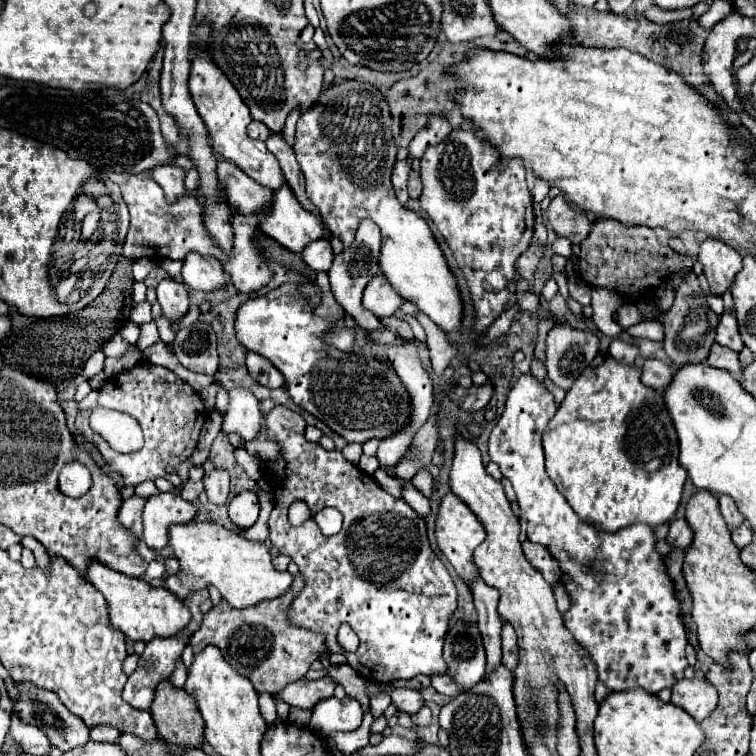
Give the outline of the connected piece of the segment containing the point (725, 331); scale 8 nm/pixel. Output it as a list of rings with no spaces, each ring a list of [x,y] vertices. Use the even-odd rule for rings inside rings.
[[[722,313],[720,315],[720,325],[718,325],[718,331],[716,331],[716,343],[732,349],[736,353],[742,351],[744,343],[740,339],[740,331],[738,331],[738,323],[736,323],[734,313]]]

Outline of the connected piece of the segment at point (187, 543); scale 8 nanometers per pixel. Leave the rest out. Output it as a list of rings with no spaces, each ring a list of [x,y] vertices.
[[[190,521],[184,525],[172,525],[170,547],[182,565],[180,587],[176,591],[180,599],[186,599],[194,591],[214,585],[222,599],[226,599],[232,607],[244,609],[280,597],[292,583],[292,575],[288,571],[278,571],[274,567],[272,555],[264,543],[254,543],[232,529],[222,527],[220,523]]]

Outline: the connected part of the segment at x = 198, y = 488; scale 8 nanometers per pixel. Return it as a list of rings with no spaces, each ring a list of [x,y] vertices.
[[[186,481],[186,483],[182,485],[180,497],[186,499],[186,501],[196,501],[202,491],[204,491],[204,483],[202,483],[202,481]]]

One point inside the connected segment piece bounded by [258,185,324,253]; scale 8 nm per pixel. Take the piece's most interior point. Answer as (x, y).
(293, 227)

